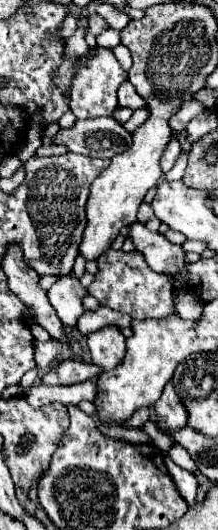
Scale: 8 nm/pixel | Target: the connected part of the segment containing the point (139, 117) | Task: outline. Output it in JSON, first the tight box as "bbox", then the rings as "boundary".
{"bbox":[123,107,151,133],"boundary":[[[141,107],[141,109],[133,111],[131,119],[129,119],[129,121],[127,121],[123,127],[125,127],[129,133],[133,133],[133,131],[135,131],[139,125],[143,125],[143,123],[149,119],[149,115],[151,115],[151,113],[149,113],[149,109],[147,109],[147,107]]]}

